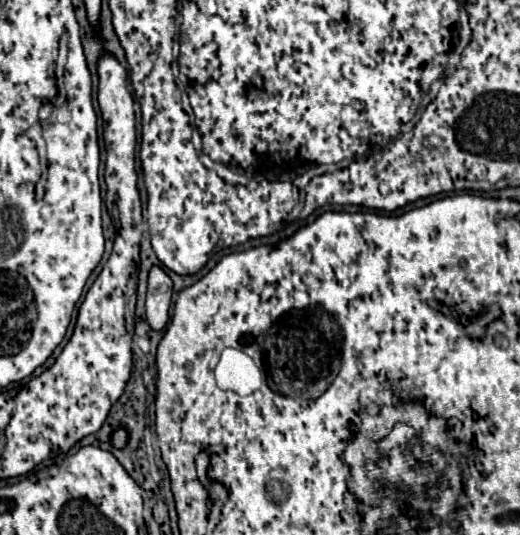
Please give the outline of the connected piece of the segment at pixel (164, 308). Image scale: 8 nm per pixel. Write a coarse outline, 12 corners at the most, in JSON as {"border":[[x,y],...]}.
{"border":[[160,266],[148,274],[146,320],[166,327],[172,280]]}

